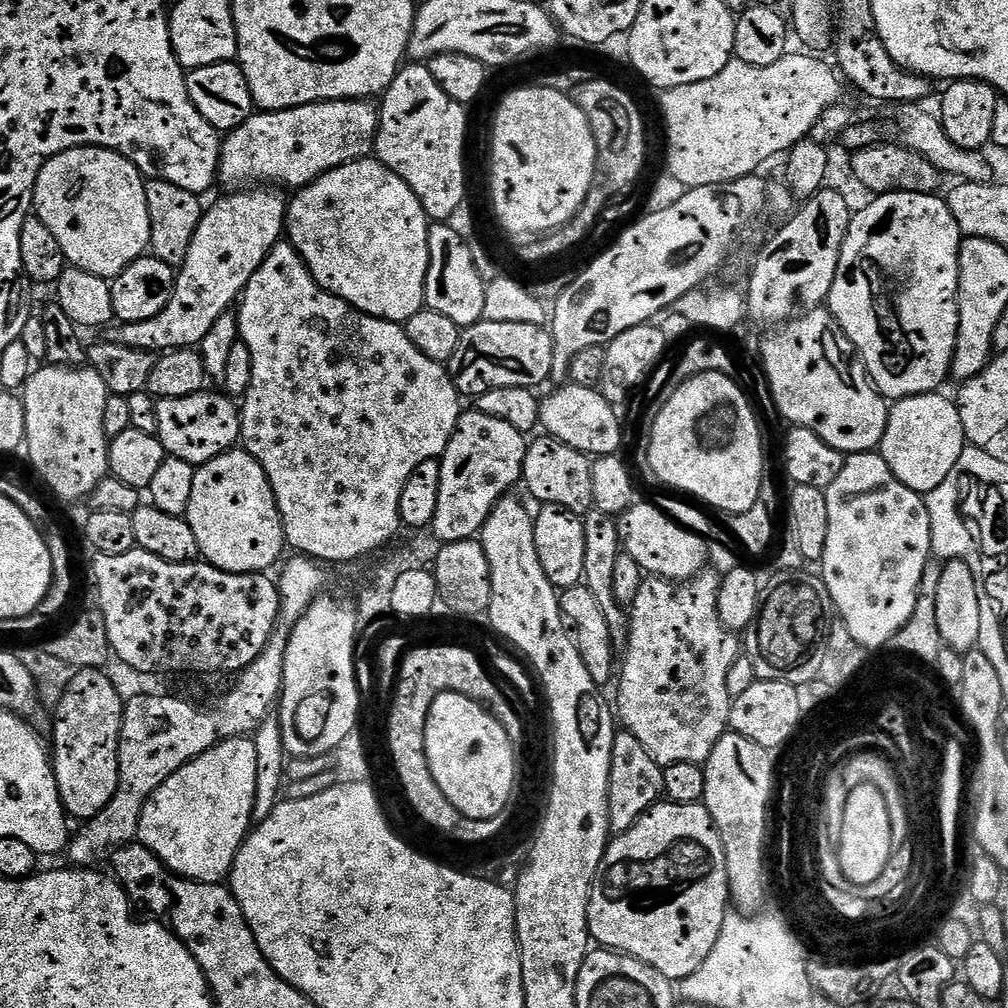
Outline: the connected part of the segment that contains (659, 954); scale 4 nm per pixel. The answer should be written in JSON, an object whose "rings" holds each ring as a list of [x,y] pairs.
{"rings":[[[657,802],[650,811],[642,814],[630,830],[613,835],[608,841],[608,849],[604,851],[604,857],[600,868],[596,871],[596,880],[592,884],[592,897],[588,900],[588,934],[593,941],[596,940],[601,949],[613,952],[623,952],[625,956],[633,956],[643,964],[649,964],[658,974],[662,974],[668,980],[679,982],[685,980],[702,962],[706,962],[706,954],[714,950],[714,942],[718,942],[718,934],[722,930],[722,922],[730,911],[730,897],[728,895],[728,875],[726,874],[726,854],[722,846],[722,838],[710,818],[710,814],[704,808],[703,803],[698,804],[669,804]]]}

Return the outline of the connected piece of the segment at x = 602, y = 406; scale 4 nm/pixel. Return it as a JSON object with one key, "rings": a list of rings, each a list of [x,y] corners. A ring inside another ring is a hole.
{"rings":[[[571,382],[555,389],[553,396],[539,401],[540,419],[543,431],[555,440],[574,446],[574,450],[585,452],[588,457],[614,456],[620,449],[620,416],[614,405],[604,397],[604,393]]]}

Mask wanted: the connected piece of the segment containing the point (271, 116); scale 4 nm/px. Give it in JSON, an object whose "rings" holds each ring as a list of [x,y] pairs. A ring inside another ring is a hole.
{"rings":[[[324,100],[321,104],[307,104],[306,106],[298,106],[297,108],[287,108],[281,112],[261,112],[257,111],[246,122],[242,122],[242,126],[238,126],[233,132],[227,133],[223,137],[222,147],[220,149],[220,170],[218,180],[221,185],[225,184],[228,190],[244,190],[249,186],[268,185],[280,186],[276,184],[285,184],[291,190],[299,190],[305,188],[310,182],[314,182],[322,174],[326,174],[330,170],[334,170],[343,164],[349,164],[355,160],[362,160],[371,157],[374,152],[376,142],[376,132],[380,128],[380,114],[375,103],[363,100]]]}

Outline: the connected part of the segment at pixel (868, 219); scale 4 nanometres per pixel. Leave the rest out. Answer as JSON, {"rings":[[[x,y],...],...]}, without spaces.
{"rings":[[[886,192],[877,195],[852,217],[834,286],[826,307],[864,361],[862,367],[877,392],[889,401],[936,392],[949,379],[958,342],[958,290],[962,233],[943,195],[926,192]]]}

